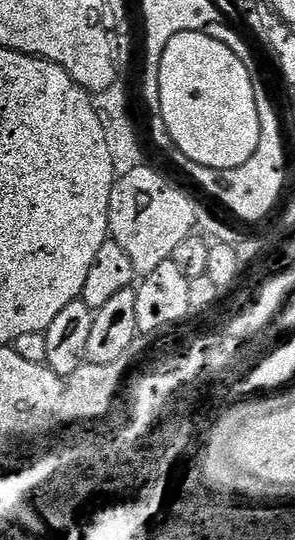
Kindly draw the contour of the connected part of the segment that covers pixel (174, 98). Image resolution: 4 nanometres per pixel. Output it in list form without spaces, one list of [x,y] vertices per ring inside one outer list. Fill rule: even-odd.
[[[205,31],[178,33],[168,42],[167,49],[164,50],[163,57],[160,60],[159,110],[164,118],[164,126],[168,130],[172,142],[176,142],[178,149],[184,154],[188,154],[188,158],[192,158],[192,162],[200,162],[200,166],[212,166],[216,170],[232,170],[236,166],[244,166],[244,162],[248,162],[248,158],[252,158],[252,154],[256,154],[256,146],[260,146],[262,119],[258,113],[260,97],[254,93],[254,80],[250,75],[252,75],[252,69],[244,66],[244,62],[240,62],[235,49],[216,42],[216,38],[212,38]]]

